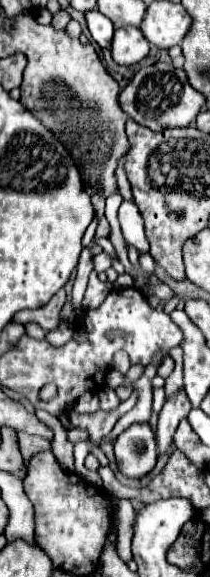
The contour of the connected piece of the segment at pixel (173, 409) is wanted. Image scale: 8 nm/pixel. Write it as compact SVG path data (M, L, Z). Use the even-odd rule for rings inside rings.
M177 392L173 398L169 398L163 406L163 410L159 412L159 426L157 426L157 450L159 456L165 454L169 450L169 446L173 444L173 434L179 426L179 422L183 418L187 418L191 410L191 402L187 400L185 392Z

